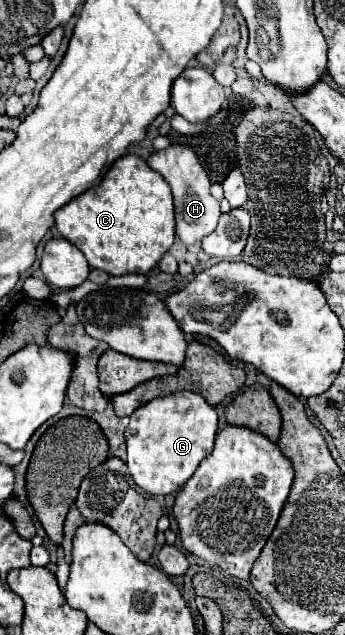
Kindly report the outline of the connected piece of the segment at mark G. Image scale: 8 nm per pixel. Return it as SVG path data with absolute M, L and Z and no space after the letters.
M183 391L183 393L171 393L167 397L159 397L155 401L149 401L147 405L135 409L131 415L129 427L125 429L125 443L127 443L127 467L133 477L133 481L149 495L169 495L183 487L199 463L211 453L213 441L217 435L217 411L197 393Z

